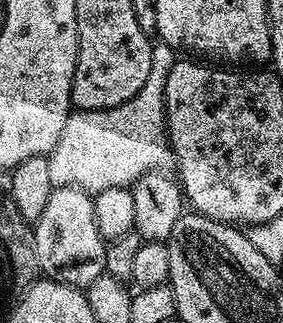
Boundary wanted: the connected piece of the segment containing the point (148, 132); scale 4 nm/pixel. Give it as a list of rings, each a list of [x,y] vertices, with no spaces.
[[[159,41],[152,52],[152,72],[148,72],[148,80],[144,80],[144,88],[140,88],[140,92],[136,92],[136,96],[132,96],[132,100],[128,100],[111,110],[80,110],[71,113],[69,120],[64,124],[64,132],[60,132],[60,140],[56,144],[56,148],[48,155],[50,159],[48,172],[52,176],[52,184],[55,188],[59,186],[75,186],[87,192],[97,192],[104,188],[120,188],[121,186],[130,188],[133,187],[136,179],[147,174],[149,170],[161,170],[171,165],[170,139],[166,137],[166,105],[162,97],[164,96],[166,77],[171,68],[173,68],[175,61],[176,51],[174,47],[169,46],[166,42]]]

